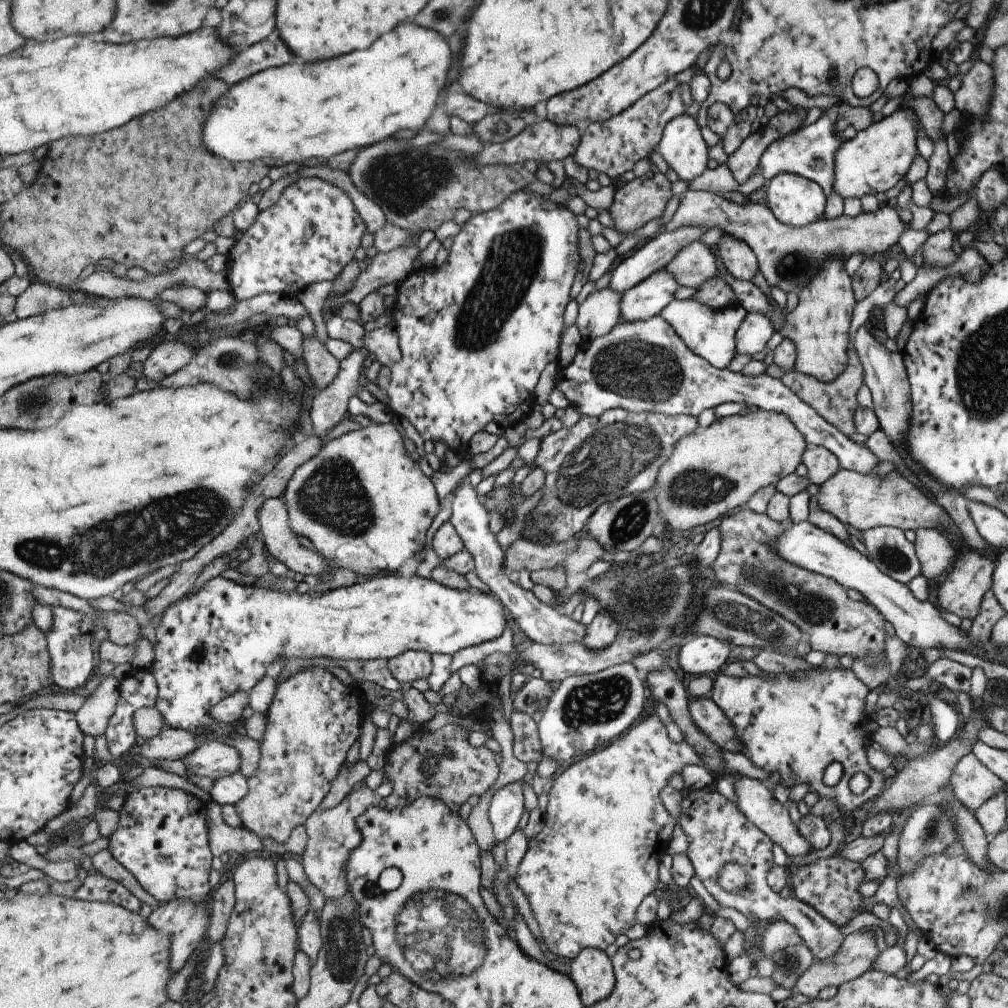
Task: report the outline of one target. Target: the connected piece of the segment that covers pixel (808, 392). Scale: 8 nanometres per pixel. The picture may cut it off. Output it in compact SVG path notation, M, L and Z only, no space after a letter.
M849 346L847 356L849 356L849 360L847 360L845 370L835 380L831 380L831 382L821 382L817 378L811 378L811 376L801 374L801 372L793 372L793 370L781 376L781 382L789 390L793 390L793 394L797 394L797 398L801 398L805 404L809 404L823 420L827 420L831 426L835 426L845 436L857 432L855 422L853 422L853 414L859 408L859 404L855 402L855 394L861 388L861 384L865 384L863 382L863 366L861 366L861 360L859 360L857 350L853 346Z

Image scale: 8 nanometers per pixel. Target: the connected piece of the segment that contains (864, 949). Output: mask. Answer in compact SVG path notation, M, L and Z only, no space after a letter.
M865 930L865 932L853 932L849 936L845 936L845 942L841 946L841 950L831 958L831 960L817 960L813 958L813 964L809 966L809 970L805 970L805 974L797 980L793 992L795 994L803 994L807 996L809 1000L815 1000L817 998L817 992L825 986L841 986L845 982L851 982L867 972L873 970L873 964L877 960L877 956L881 954L877 948L875 948L875 934L873 930Z

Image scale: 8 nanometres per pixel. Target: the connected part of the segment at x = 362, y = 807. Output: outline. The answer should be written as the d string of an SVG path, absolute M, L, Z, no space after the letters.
M367 786L363 788L355 788L339 806L331 808L331 810L317 810L309 822L305 824L305 832L307 832L307 844L305 844L305 852L301 854L303 858L303 866L305 872L309 876L309 880L325 892L327 900L339 900L343 898L349 890L349 862L353 852L361 846L363 842L363 834L357 826L357 820L369 812L373 808L375 802L375 792Z

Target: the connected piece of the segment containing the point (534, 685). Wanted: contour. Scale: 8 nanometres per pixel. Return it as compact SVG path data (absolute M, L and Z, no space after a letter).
M529 678L515 694L513 694L513 708L515 712L535 716L535 712L541 712L541 716L549 710L553 700L553 684L547 678Z

